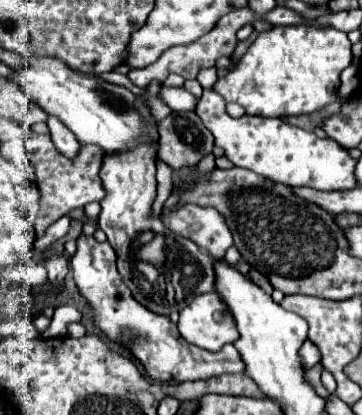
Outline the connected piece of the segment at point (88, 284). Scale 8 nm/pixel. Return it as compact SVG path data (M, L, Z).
M81 235L77 239L77 251L71 257L73 279L79 287L79 293L93 307L95 325L103 331L103 335L109 341L125 345L143 363L149 377L153 377L155 381L183 383L183 381L209 379L209 377L217 377L223 373L245 371L245 363L243 363L241 355L237 353L235 345L225 345L217 353L189 345L179 335L177 327L169 321L169 317L151 313L141 303L137 303L131 297L129 287L123 283L115 261L117 261L117 255L107 241L99 243L95 237Z

